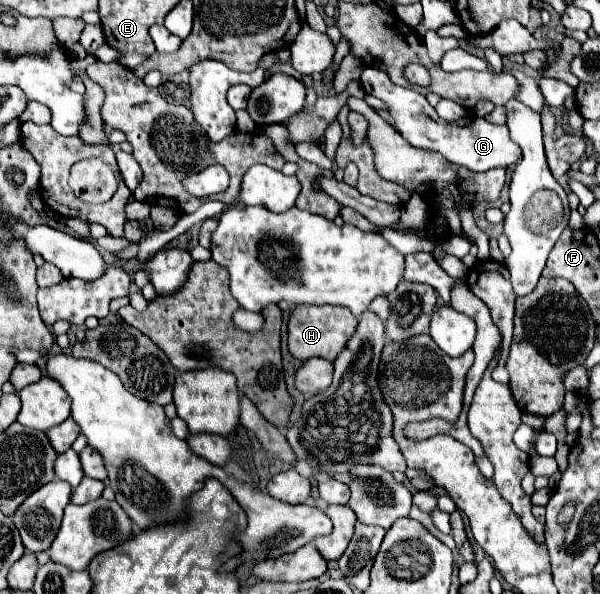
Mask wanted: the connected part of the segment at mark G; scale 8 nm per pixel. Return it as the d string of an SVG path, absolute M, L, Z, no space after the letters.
M367 66L361 74L361 86L367 94L381 98L389 104L389 114L395 122L395 130L407 138L407 142L415 148L425 148L443 154L449 162L465 166L473 172L487 172L491 168L509 168L517 164L521 148L509 138L507 126L491 124L485 118L469 118L467 124L445 122L437 116L435 108L429 106L423 94L413 88L403 88L391 82L391 78L381 68Z

